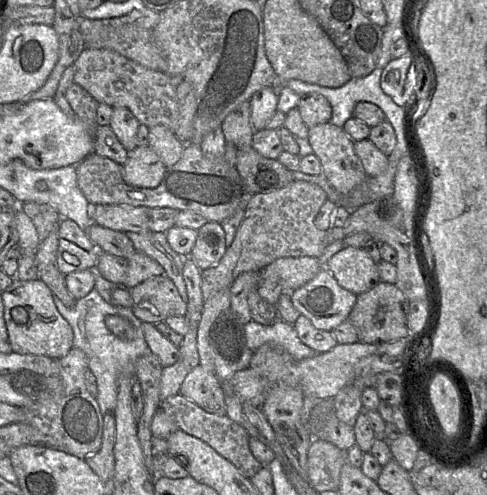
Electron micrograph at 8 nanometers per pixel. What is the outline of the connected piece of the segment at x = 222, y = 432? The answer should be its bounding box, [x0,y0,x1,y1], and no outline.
[160,392,263,479]

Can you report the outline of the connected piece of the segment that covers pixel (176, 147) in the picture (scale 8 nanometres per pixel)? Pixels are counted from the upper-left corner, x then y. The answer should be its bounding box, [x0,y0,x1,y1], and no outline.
[148,125,184,167]

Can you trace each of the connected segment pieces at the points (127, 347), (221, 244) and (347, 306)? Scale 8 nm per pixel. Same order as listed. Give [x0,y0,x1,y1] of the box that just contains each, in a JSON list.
[[53,288,148,414],[188,222,225,270],[290,267,357,331]]

